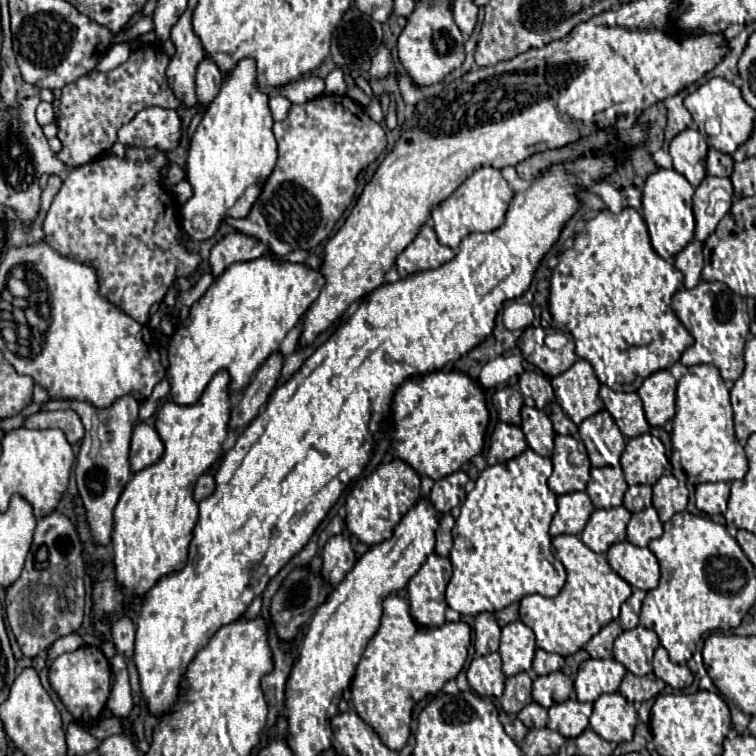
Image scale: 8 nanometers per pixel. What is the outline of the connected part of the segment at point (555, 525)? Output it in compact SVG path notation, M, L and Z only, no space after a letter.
M571 492L571 494L557 496L557 506L559 510L551 520L551 536L581 534L595 510L587 492Z

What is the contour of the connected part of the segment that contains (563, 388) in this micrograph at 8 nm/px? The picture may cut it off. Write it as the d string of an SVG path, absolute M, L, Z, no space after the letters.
M577 360L567 372L551 378L551 386L557 402L575 424L581 424L585 418L603 410L599 398L601 382L587 360Z

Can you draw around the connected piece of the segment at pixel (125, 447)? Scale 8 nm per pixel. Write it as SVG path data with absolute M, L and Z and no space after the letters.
M123 396L107 410L97 410L87 402L71 402L71 408L81 416L81 422L85 426L85 438L75 466L77 490L85 504L85 516L93 544L109 546L113 532L113 508L117 506L125 484L133 476L133 472L129 470L129 442L133 426L139 418L139 402L131 396Z

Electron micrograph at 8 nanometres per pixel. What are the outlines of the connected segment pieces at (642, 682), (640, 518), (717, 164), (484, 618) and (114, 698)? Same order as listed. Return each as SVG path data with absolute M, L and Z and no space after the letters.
M631 672L625 674L619 694L625 696L629 702L643 702L649 698L655 698L663 692L665 682L659 680L655 674L647 674L647 676L635 676Z
M655 508L635 512L627 524L627 540L635 546L647 546L651 540L663 534L663 524Z
M715 148L709 150L707 174L711 174L711 176L731 176L733 174L733 166L735 166L735 160L729 154L717 152Z
M481 612L475 616L475 650L479 656L499 650L501 628L491 612Z
M117 652L111 658L111 670L115 676L115 684L111 688L111 696L107 700L107 708L121 718L127 718L131 708L133 708L133 700L131 700L131 686L129 686L129 673L123 656Z

